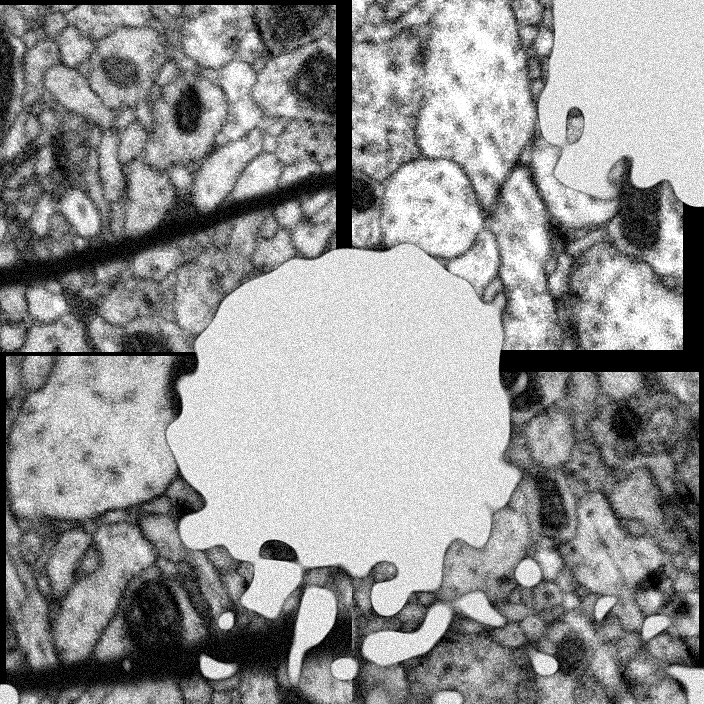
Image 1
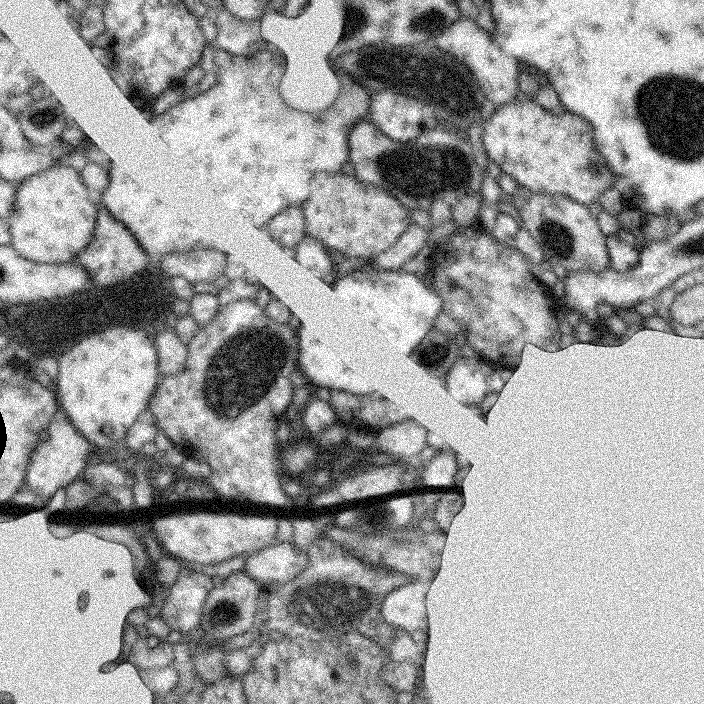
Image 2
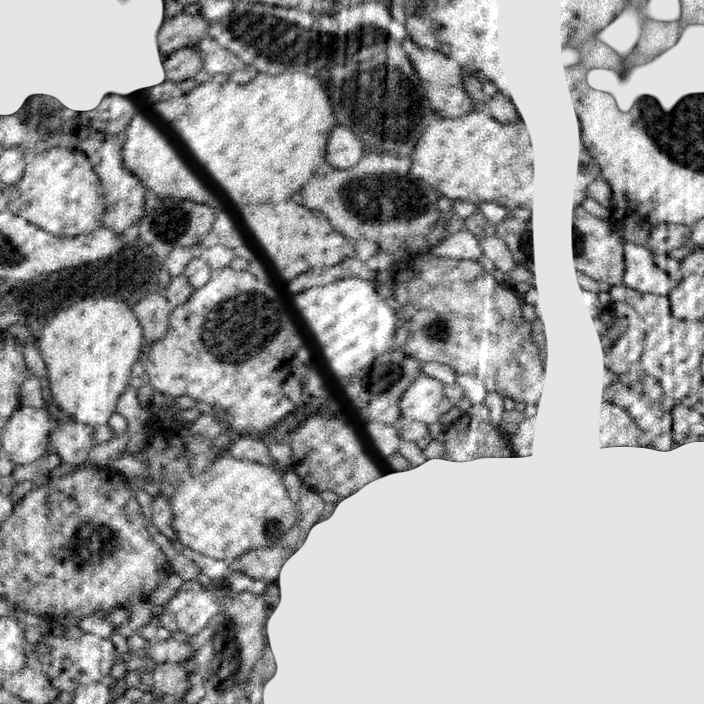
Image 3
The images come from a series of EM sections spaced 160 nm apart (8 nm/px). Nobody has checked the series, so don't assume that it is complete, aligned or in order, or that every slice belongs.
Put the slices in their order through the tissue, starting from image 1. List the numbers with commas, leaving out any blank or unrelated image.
1, 2, 3

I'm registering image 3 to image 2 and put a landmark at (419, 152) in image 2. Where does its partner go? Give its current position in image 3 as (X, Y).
(358, 174)

